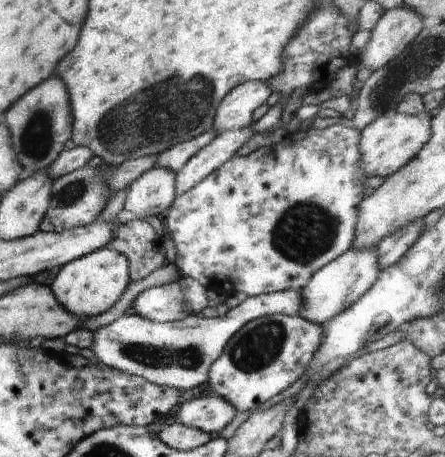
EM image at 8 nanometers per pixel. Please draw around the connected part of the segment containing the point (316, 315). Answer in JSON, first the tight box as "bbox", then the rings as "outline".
{"bbox":[300,247,380,327],"outline":[[[351,247],[344,254],[320,268],[301,289],[304,304],[300,310],[300,317],[324,327],[324,324],[328,324],[336,314],[344,312],[352,302],[356,302],[360,296],[364,296],[372,288],[380,270],[376,247],[366,248],[366,250],[356,250]]]}

